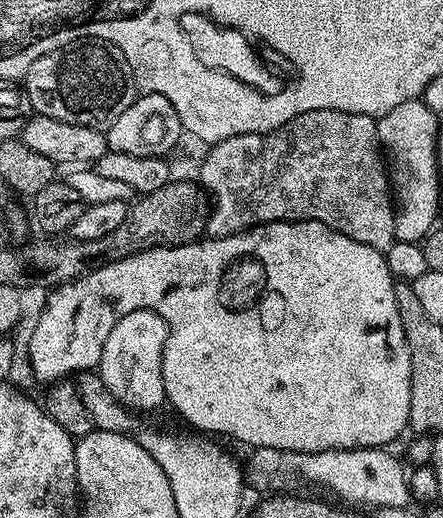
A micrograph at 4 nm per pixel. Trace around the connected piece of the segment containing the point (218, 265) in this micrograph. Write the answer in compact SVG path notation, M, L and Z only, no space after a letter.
M273 221L261 227L246 229L243 233L237 233L236 235L228 235L227 237L207 236L205 239L187 241L177 245L165 245L164 247L156 247L148 251L133 253L124 259L108 263L104 269L93 269L91 273L86 273L83 277L76 278L69 285L57 286L56 291L51 292L54 294L51 295L50 302L47 303L46 310L42 313L42 318L34 325L34 342L30 345L30 361L34 364L34 377L38 381L50 381L46 383L57 382L59 380L58 373L77 375L83 372L84 367L97 366L100 350L104 347L106 333L112 331L112 327L116 323L120 323L120 319L124 315L128 315L132 309L153 309L156 315L164 318L168 326L168 340L166 342L166 355L164 358L166 396L171 406L173 404L178 405L179 411L186 413L188 420L194 421L196 428L218 429L218 433L222 437L242 437L242 441L246 445L254 445L253 447L280 447L284 453L319 453L320 451L328 451L332 447L386 447L389 446L388 443L393 437L401 435L402 425L404 429L404 423L410 420L410 356L404 347L400 311L394 304L395 284L395 278L388 275L386 254L383 250L376 247L368 247L368 243L356 243L356 239L348 239L348 235L344 235L340 231L336 231L319 221Z

